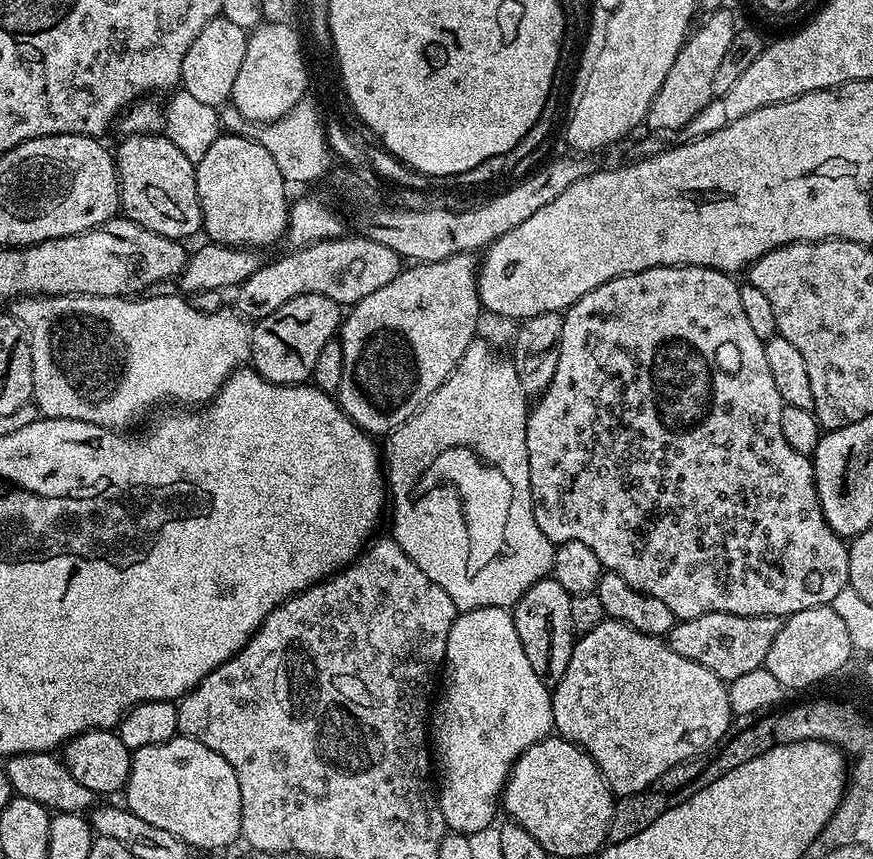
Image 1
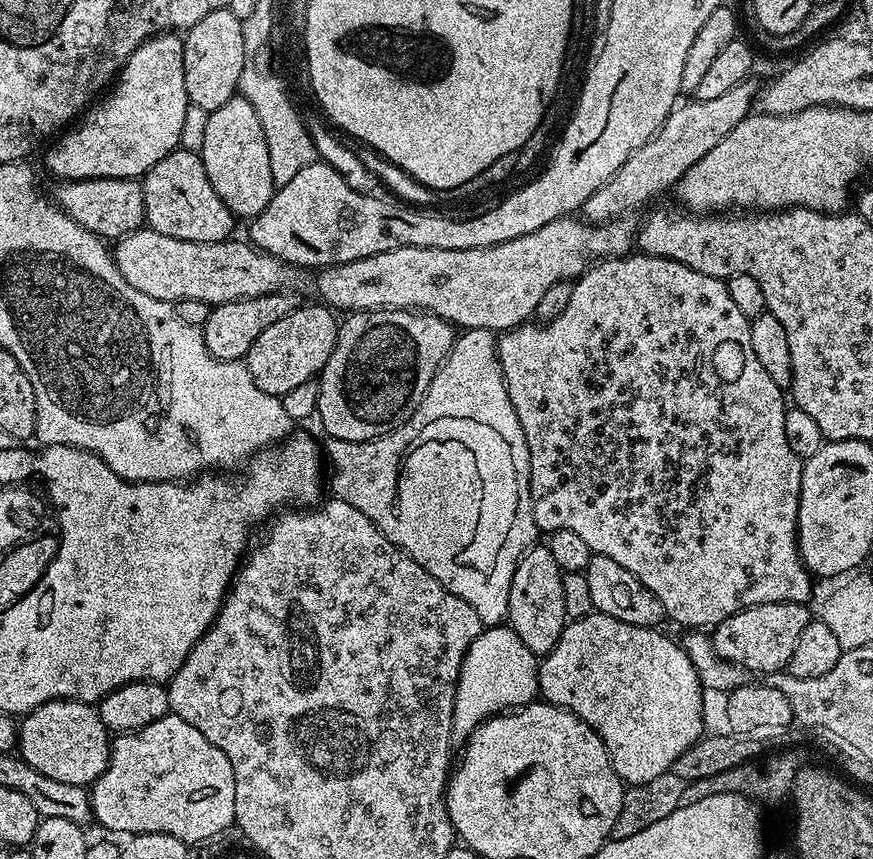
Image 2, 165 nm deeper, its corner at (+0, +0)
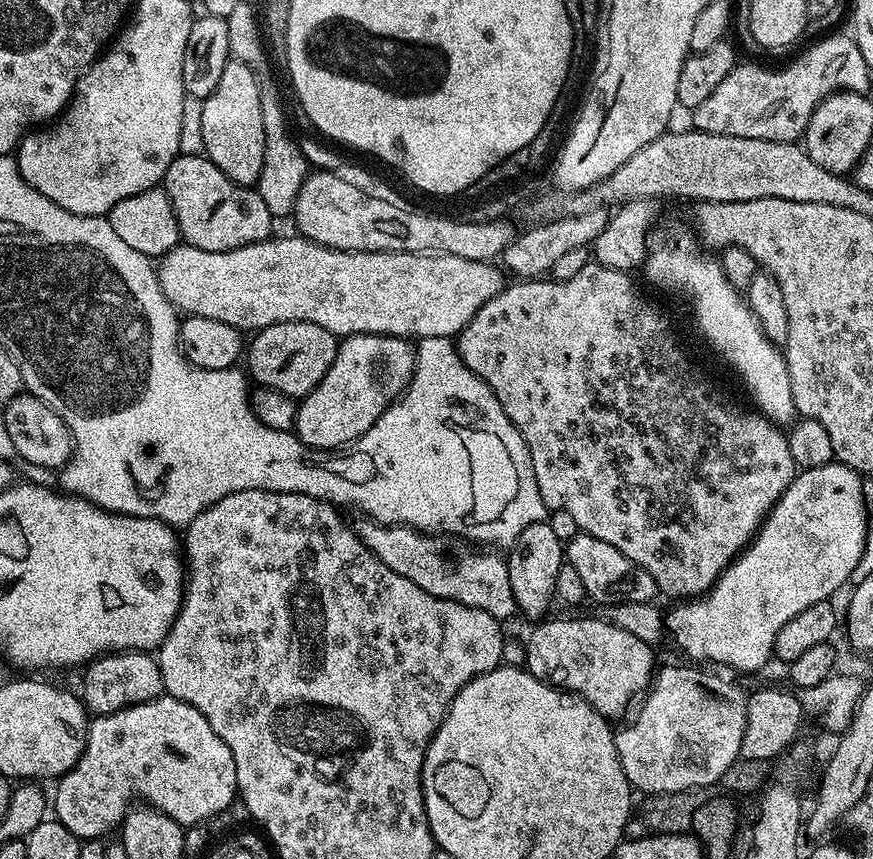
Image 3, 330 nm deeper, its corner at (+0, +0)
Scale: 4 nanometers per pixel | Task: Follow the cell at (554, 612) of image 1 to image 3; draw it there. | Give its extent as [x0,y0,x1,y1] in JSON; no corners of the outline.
[506,522,566,622]

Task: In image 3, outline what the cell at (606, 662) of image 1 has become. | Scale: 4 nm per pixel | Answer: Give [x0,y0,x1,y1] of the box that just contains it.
[524,616,653,718]

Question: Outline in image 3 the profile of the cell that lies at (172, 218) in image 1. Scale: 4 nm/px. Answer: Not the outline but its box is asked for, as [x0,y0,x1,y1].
[162,156,274,252]

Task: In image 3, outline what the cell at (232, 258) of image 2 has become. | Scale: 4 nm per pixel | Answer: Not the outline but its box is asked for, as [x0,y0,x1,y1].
[158,234,506,338]

